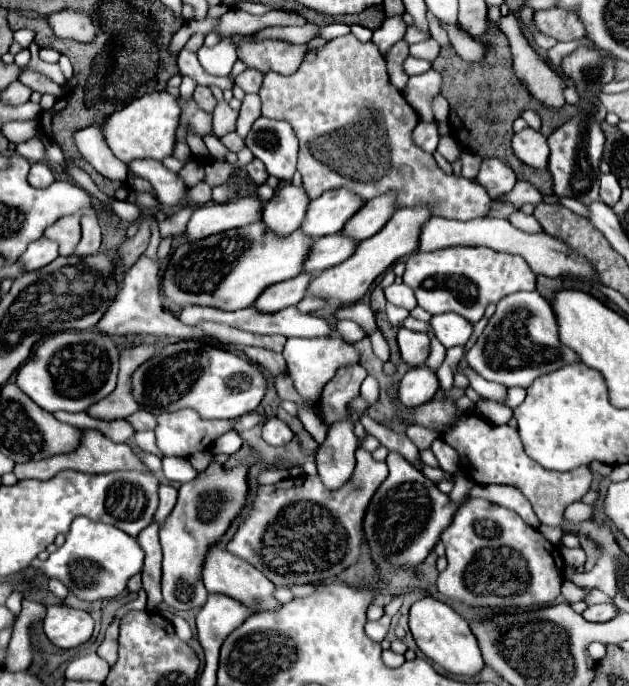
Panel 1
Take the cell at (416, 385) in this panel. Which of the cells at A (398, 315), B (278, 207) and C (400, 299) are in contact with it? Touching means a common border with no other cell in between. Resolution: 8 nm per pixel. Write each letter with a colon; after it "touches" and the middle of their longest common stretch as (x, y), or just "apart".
A: apart
B: apart
C: apart

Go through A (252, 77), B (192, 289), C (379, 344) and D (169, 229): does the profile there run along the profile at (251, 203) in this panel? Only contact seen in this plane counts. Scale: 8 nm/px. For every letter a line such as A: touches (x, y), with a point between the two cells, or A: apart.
A: apart
B: touches (223, 231)
C: apart
D: touches (188, 220)

